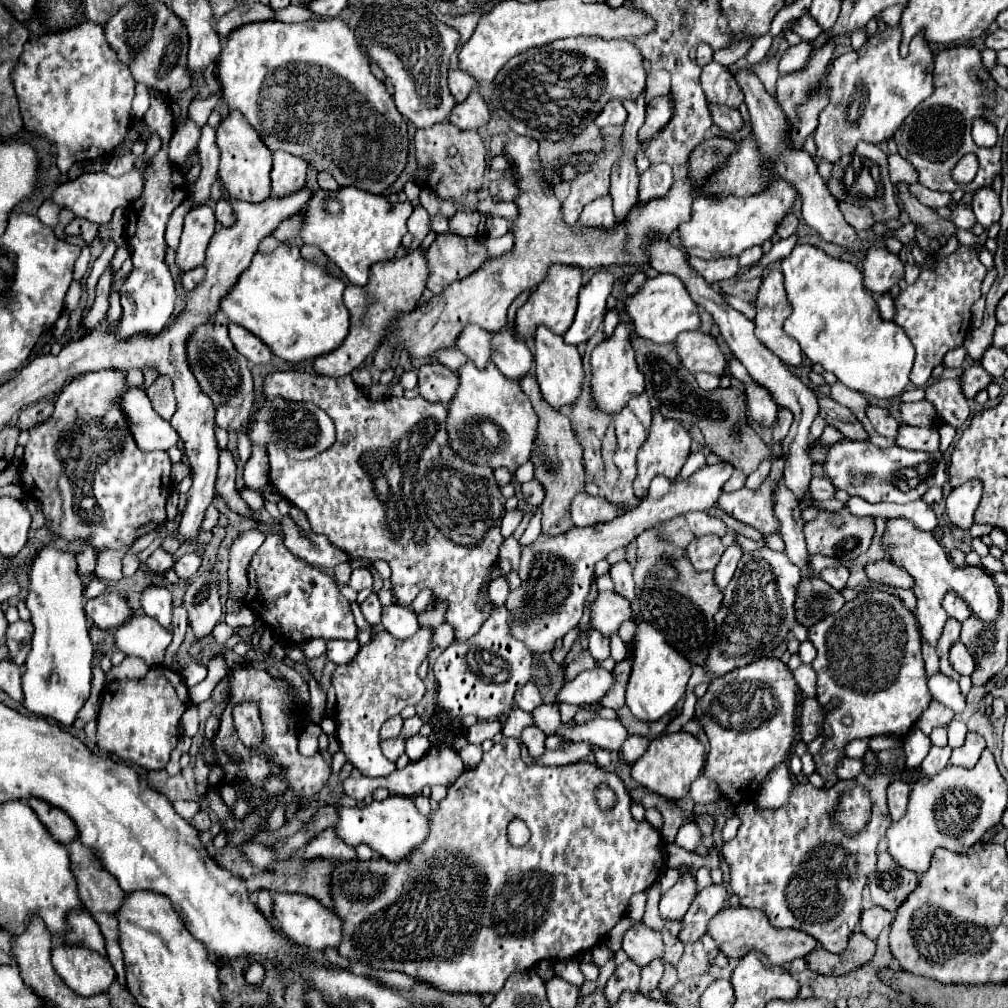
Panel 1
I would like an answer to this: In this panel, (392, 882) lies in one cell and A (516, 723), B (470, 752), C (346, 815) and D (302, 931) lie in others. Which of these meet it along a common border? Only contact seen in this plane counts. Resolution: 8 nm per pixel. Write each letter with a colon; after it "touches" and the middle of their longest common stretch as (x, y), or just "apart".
A: touches (511, 737)
B: touches (477, 764)
C: touches (414, 849)
D: touches (341, 926)

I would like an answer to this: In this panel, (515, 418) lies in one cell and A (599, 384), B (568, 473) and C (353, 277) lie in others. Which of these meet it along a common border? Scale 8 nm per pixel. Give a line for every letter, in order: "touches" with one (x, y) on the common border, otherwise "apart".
A: apart
B: touches (537, 417)
C: apart

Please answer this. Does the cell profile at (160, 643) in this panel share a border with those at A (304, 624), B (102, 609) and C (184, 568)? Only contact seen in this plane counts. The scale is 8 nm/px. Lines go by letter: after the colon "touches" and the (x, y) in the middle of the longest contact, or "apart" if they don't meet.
A: apart
B: touches (125, 624)
C: apart

